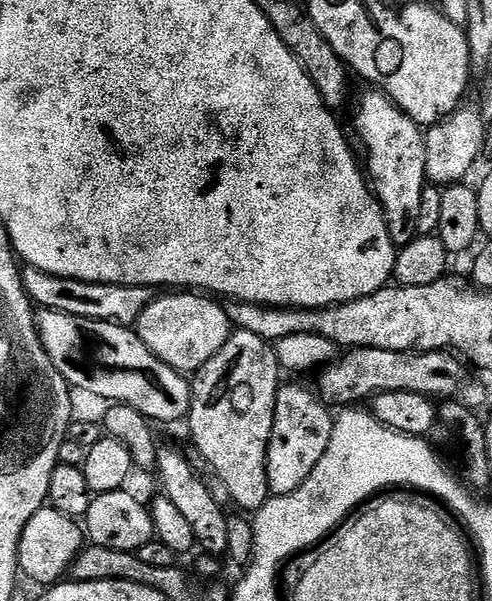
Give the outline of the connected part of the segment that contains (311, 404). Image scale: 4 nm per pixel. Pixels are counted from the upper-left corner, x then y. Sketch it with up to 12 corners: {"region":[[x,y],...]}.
{"region":[[279,386],[266,450],[271,496],[308,481],[335,416],[311,388]]}

